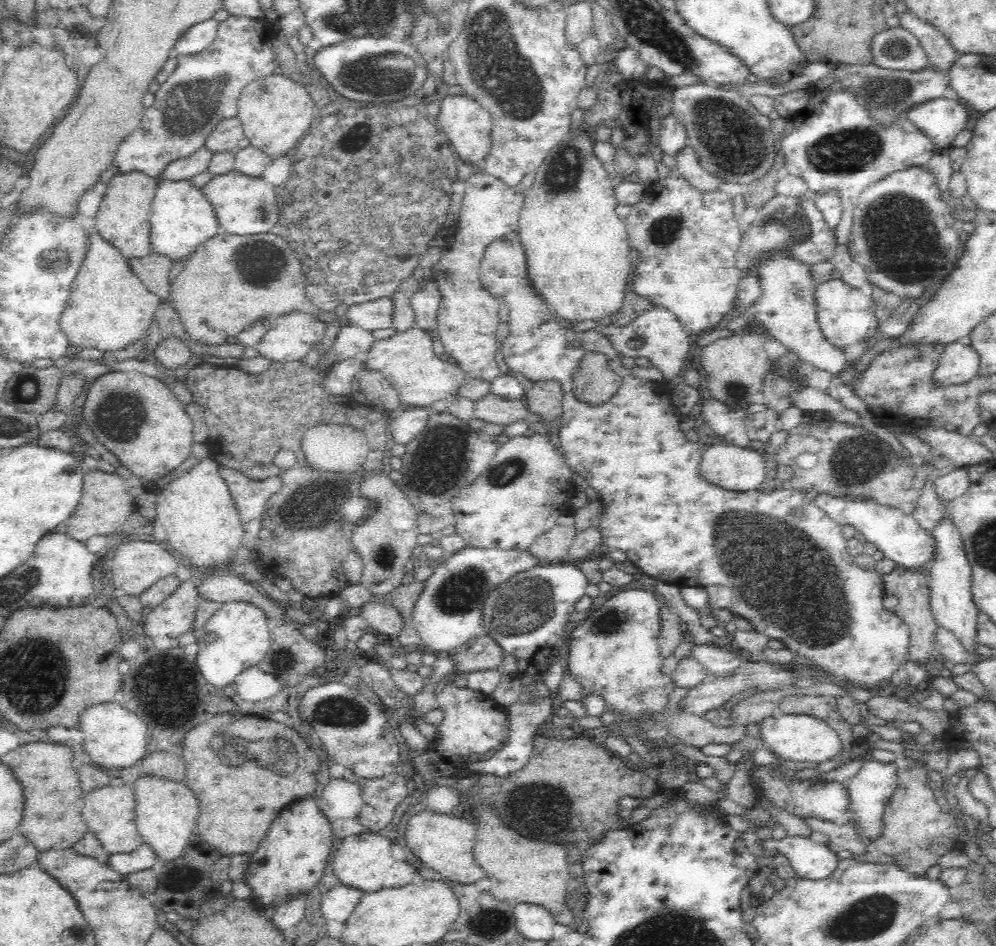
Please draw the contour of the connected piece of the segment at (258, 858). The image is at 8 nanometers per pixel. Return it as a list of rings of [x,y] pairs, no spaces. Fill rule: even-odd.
[[[314,796],[296,798],[282,807],[272,819],[262,844],[253,850],[246,876],[256,903],[276,906],[299,890],[308,889],[309,892],[333,856],[334,829]]]

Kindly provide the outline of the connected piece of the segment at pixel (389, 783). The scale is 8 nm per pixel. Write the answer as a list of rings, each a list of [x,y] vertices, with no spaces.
[[[400,770],[390,771],[378,778],[359,777],[362,806],[355,816],[370,831],[384,828],[392,819],[397,804],[408,796],[406,778]]]

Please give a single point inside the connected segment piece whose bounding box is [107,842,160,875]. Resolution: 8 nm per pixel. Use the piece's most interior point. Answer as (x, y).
(144, 856)

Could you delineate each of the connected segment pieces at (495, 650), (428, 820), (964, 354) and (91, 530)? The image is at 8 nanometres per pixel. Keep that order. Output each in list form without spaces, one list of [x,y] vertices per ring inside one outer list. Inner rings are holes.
[[[490,636],[472,638],[464,646],[450,653],[455,674],[467,676],[470,672],[500,669],[503,653],[498,643]]]
[[[419,811],[410,816],[405,829],[405,840],[409,850],[422,864],[439,872],[443,878],[450,878],[460,883],[474,883],[487,876],[486,871],[475,859],[472,839],[474,827],[466,817],[459,814],[433,813]]]
[[[967,341],[946,346],[934,372],[934,377],[945,385],[970,385],[980,372],[980,355]]]
[[[100,468],[84,471],[81,499],[72,516],[66,521],[67,534],[75,540],[86,541],[96,534],[110,536],[122,531],[128,518],[135,512],[132,495],[124,488],[125,480],[116,473],[104,472]]]

